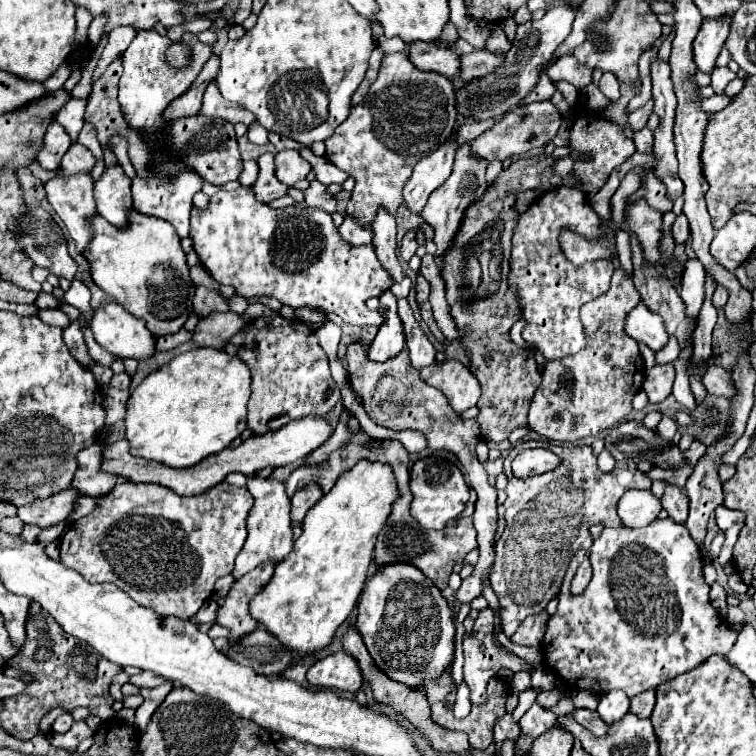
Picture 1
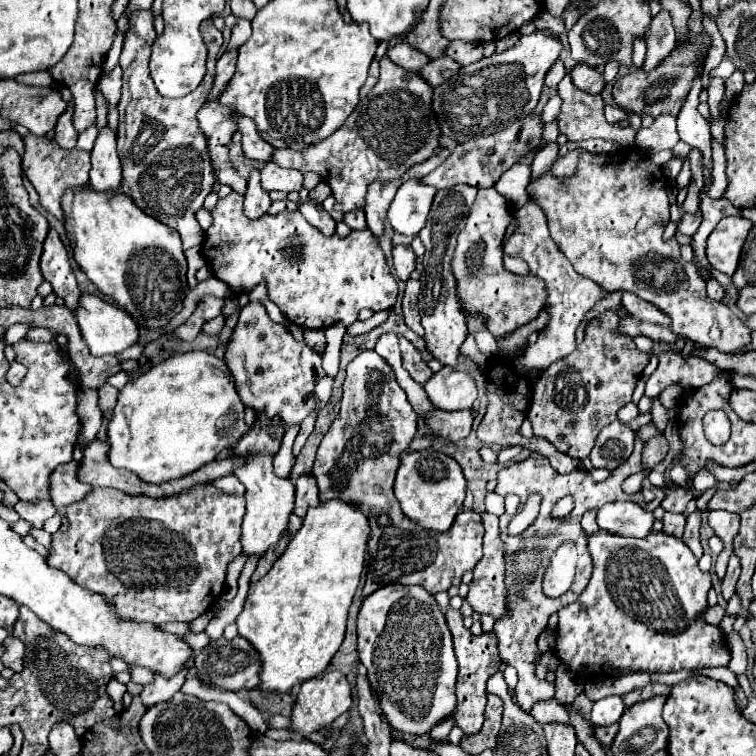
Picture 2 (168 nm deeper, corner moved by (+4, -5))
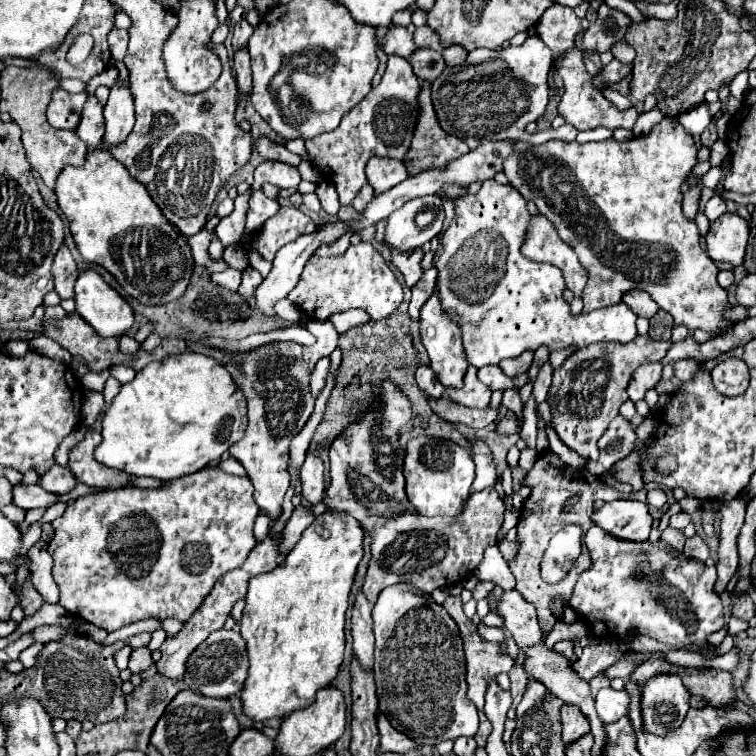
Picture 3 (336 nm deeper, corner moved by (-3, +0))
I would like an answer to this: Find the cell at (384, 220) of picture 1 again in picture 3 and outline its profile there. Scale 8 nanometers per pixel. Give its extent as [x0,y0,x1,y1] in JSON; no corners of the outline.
[366,158,408,194]

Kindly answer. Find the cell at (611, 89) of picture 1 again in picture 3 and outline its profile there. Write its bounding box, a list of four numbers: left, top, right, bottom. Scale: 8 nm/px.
[612,40,634,64]

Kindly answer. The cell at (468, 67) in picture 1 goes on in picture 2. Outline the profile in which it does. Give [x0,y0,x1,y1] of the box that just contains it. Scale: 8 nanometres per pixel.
[419,57,457,87]

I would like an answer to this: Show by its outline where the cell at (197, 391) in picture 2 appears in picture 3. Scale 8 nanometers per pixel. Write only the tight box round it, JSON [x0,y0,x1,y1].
[94,350,246,480]

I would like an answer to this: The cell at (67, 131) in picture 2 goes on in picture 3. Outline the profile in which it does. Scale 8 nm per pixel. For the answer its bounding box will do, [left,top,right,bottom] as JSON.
[76,96,104,148]

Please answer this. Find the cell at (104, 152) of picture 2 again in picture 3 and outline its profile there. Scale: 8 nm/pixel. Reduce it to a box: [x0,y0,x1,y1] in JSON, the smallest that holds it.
[102,82,134,146]

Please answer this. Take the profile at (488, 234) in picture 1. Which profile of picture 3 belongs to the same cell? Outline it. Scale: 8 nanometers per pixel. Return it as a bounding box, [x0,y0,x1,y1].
[496,412,522,434]

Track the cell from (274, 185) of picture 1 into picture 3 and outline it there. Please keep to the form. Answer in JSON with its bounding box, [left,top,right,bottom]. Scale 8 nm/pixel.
[246,188,280,232]

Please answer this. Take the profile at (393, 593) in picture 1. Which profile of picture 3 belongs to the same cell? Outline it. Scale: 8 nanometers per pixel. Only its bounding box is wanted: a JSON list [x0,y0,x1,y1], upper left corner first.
[372,584,478,746]

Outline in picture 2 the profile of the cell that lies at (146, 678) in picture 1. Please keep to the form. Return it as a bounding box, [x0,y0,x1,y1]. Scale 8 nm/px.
[129,665,153,683]

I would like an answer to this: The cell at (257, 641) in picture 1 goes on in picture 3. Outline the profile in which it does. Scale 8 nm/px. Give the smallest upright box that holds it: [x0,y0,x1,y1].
[184,630,248,698]

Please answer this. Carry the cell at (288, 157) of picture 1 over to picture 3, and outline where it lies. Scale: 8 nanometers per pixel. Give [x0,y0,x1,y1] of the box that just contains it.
[252,160,302,190]

